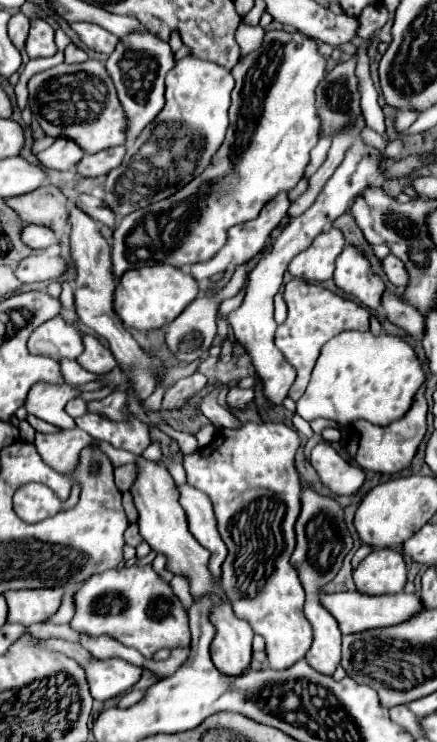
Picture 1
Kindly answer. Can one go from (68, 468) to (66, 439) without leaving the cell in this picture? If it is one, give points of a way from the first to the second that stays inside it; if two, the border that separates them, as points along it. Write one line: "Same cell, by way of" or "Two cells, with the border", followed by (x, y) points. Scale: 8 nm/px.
Same cell, by way of (55, 462)

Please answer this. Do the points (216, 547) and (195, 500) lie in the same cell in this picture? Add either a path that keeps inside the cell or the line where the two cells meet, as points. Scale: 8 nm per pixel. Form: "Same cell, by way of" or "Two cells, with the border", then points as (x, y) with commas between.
Same cell, by way of (193, 509)

